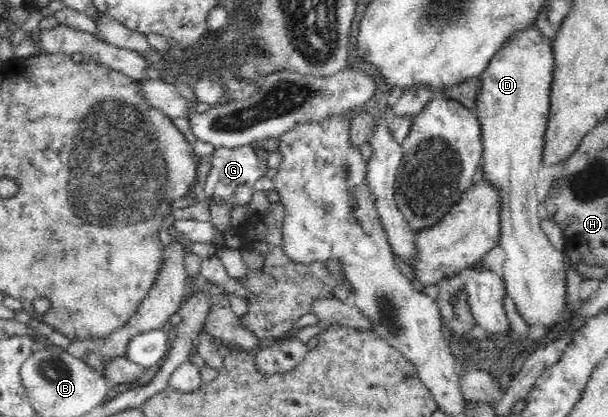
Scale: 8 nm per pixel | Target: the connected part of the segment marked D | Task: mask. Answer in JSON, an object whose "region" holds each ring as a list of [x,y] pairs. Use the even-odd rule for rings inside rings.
{"region":[[[537,25],[517,31],[513,37],[490,59],[489,65],[481,75],[481,90],[476,98],[475,113],[481,124],[483,142],[482,165],[483,180],[488,181],[500,195],[499,248],[504,251],[502,265],[504,287],[520,315],[531,327],[541,324],[549,331],[555,324],[565,324],[571,319],[571,311],[565,309],[567,289],[567,264],[563,251],[555,249],[541,228],[537,215],[537,194],[535,183],[539,175],[544,152],[545,132],[550,112],[550,92],[553,81],[553,48],[551,41],[543,36]]]}

